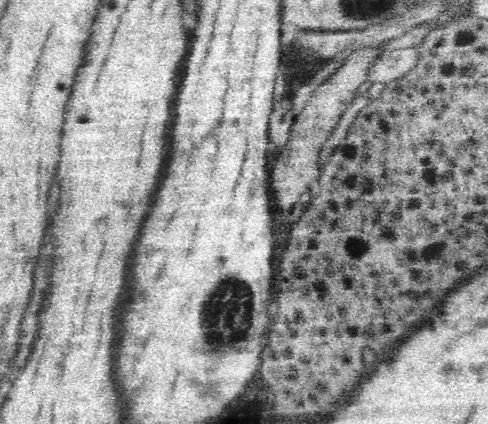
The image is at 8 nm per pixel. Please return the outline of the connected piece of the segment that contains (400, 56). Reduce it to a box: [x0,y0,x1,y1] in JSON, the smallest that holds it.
[368,45,420,84]

